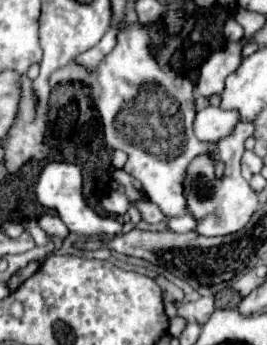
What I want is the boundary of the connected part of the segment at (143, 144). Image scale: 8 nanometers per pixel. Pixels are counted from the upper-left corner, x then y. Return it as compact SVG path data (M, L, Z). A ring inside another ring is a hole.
M140 23L124 29L118 35L118 43L114 51L104 57L104 61L98 67L98 73L92 75L90 83L92 83L94 101L96 101L102 125L104 125L104 139L108 147L114 147L114 149L118 147L128 153L124 171L142 183L146 197L154 205L158 205L166 217L184 215L186 213L186 199L184 199L184 189L182 189L184 171L196 155L206 153L216 147L214 143L202 143L194 137L194 131L192 131L192 121L196 115L194 85L188 79L174 73L172 69L164 71L158 67L158 61L154 59L152 49L150 49L150 35Z

